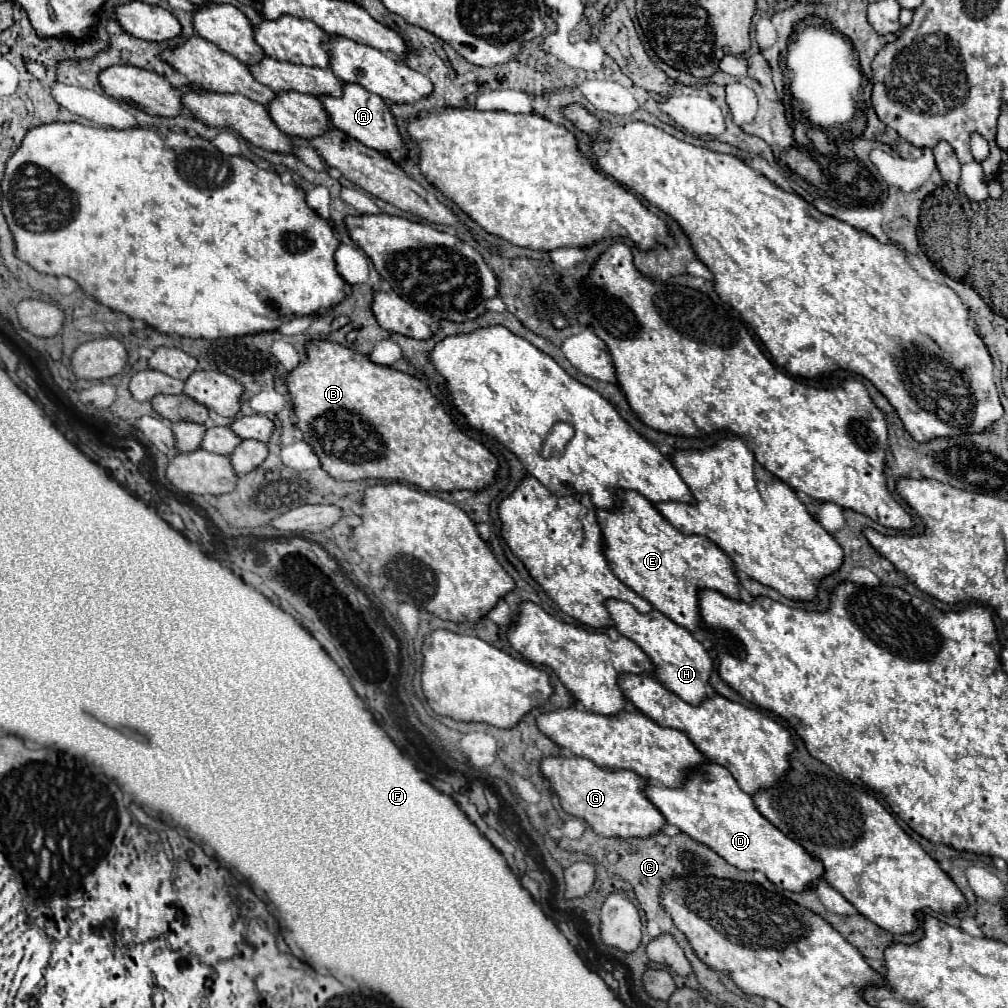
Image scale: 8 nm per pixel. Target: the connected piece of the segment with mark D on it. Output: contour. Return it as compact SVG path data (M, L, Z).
M717 763L699 765L687 777L687 785L683 789L649 785L645 793L669 825L679 827L691 839L711 847L729 865L741 871L761 871L773 885L793 893L803 893L811 889L813 883L823 881L821 875L825 873L825 867L821 867L805 847L771 825L757 811L753 799L737 785L733 775Z

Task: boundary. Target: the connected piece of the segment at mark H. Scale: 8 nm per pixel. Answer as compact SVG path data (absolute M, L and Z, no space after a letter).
M617 599L607 601L607 609L611 613L611 619L617 631L625 635L627 639L635 641L649 655L649 659L657 667L655 671L657 679L665 683L669 691L673 691L675 695L679 695L683 701L691 705L703 703L707 699L707 685L713 671L713 659L687 629L675 625L657 609L651 609L647 615L641 615L633 605L625 601L617 601Z

